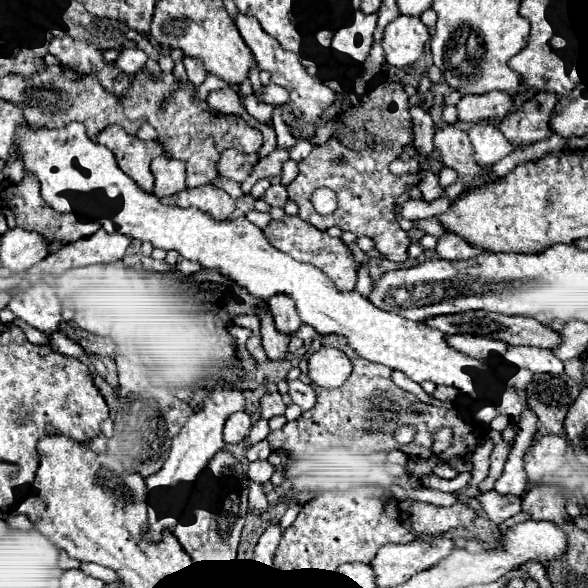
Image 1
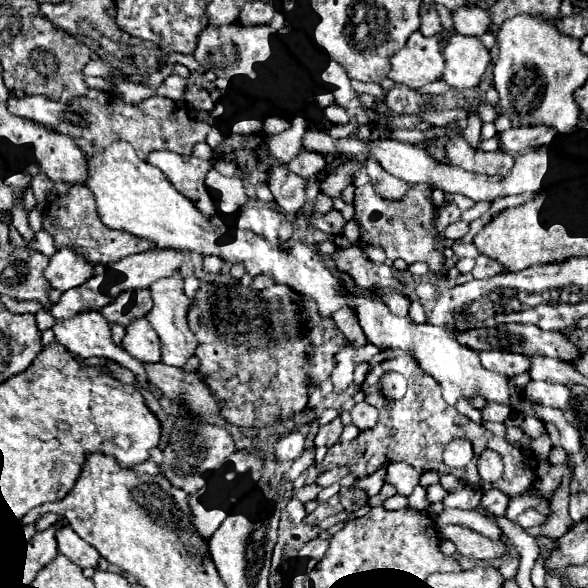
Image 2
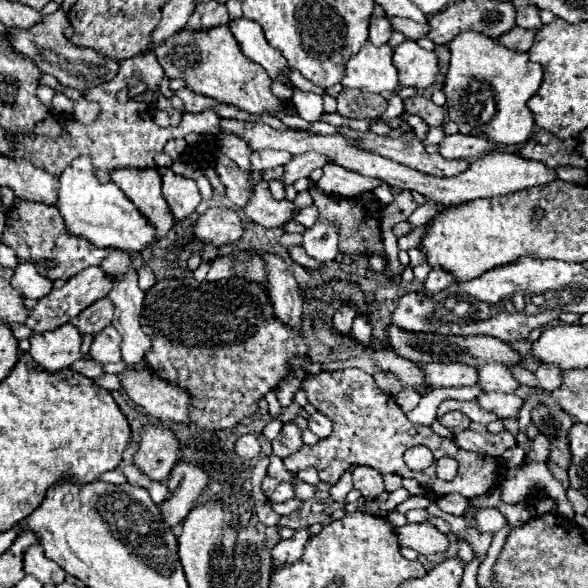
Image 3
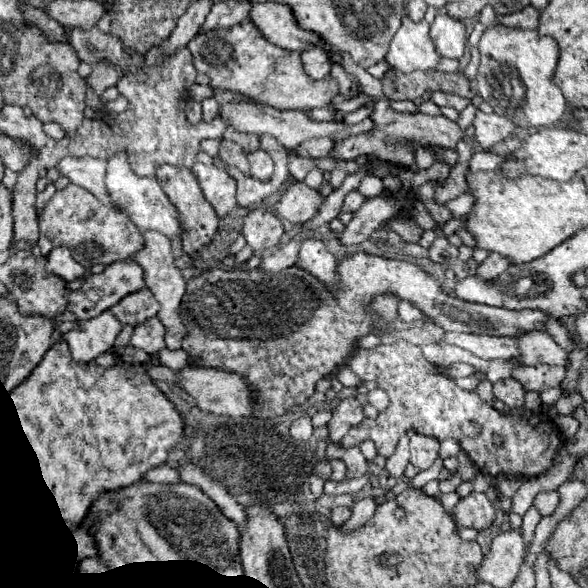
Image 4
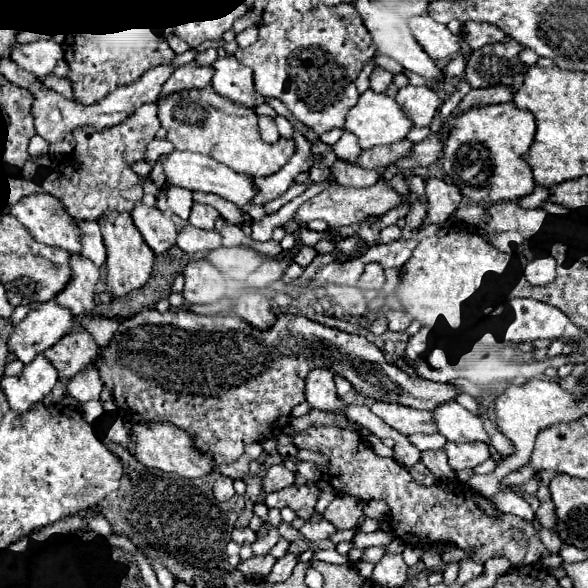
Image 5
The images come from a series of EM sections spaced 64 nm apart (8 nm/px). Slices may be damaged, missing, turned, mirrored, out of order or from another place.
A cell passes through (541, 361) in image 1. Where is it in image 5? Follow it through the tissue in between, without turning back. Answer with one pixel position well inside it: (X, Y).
(459, 424)

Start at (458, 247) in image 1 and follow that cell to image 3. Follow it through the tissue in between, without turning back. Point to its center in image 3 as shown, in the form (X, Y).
(438, 278)

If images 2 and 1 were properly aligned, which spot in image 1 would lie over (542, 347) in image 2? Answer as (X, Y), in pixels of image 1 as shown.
(507, 334)

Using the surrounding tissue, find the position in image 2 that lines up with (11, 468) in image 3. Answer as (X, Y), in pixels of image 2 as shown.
(43, 453)

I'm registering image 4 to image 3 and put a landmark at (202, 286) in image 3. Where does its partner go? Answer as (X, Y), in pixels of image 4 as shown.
(246, 284)

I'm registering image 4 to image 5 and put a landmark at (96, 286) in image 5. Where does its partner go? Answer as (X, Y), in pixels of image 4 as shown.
(164, 248)

